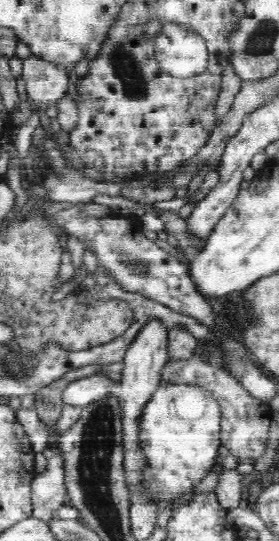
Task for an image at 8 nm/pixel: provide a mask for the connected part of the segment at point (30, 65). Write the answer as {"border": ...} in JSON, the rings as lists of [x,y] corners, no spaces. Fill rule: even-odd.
{"border":[[[29,56],[22,59],[21,79],[31,104],[31,111],[46,111],[49,105],[65,98],[71,77],[55,69],[50,63]]]}

